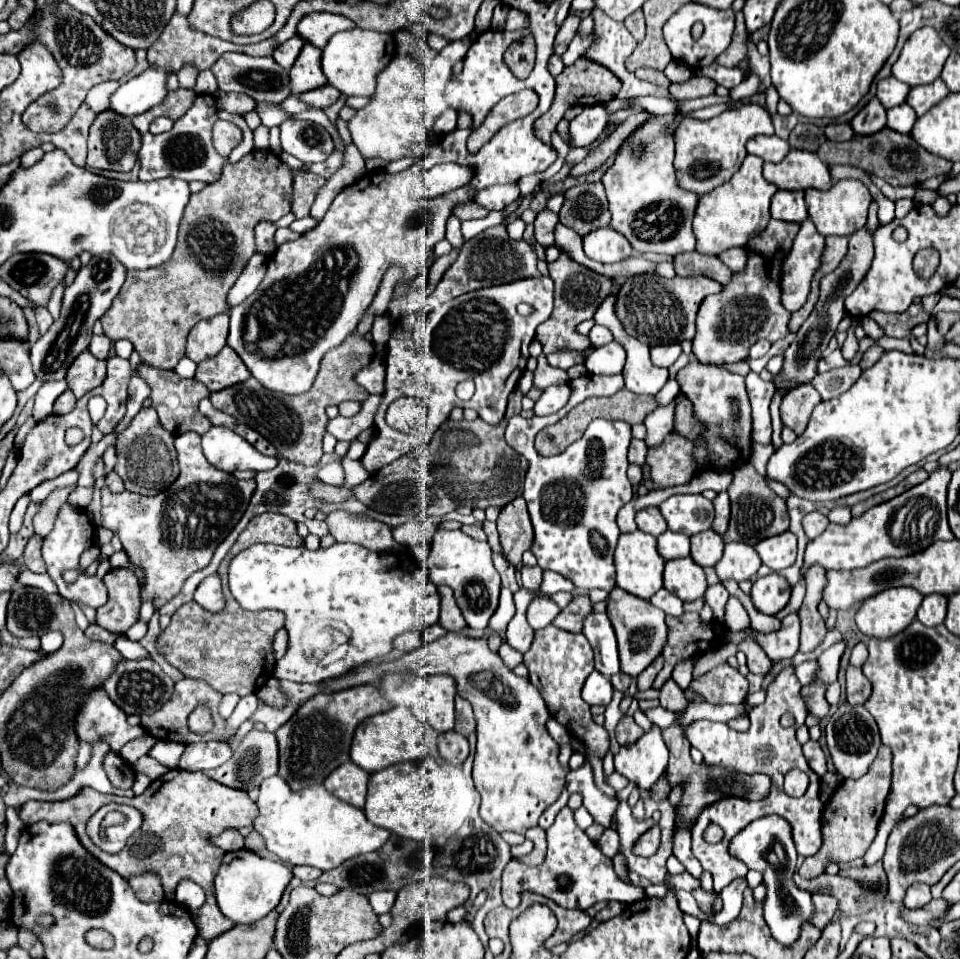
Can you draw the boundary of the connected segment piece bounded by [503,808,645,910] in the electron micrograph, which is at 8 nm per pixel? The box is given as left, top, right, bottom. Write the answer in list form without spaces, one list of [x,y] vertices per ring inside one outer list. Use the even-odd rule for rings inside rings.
[[[563,808],[557,814],[553,826],[549,828],[547,842],[549,842],[547,858],[541,866],[525,866],[521,862],[511,860],[503,870],[503,902],[507,908],[519,906],[521,892],[535,892],[551,898],[563,908],[579,908],[579,910],[587,910],[589,906],[601,900],[617,900],[631,904],[645,898],[645,890],[641,886],[635,888],[631,884],[621,882],[621,878],[617,878],[613,870],[613,860],[601,854],[597,844],[575,824],[571,808]],[[559,876],[569,878],[567,888],[561,888]]]

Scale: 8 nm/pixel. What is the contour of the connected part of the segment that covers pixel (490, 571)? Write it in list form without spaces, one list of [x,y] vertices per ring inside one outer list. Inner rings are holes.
[[[439,528],[433,536],[433,550],[429,560],[425,562],[427,574],[433,584],[447,584],[457,600],[457,606],[467,620],[467,626],[473,630],[485,630],[489,618],[497,610],[499,604],[499,588],[501,578],[491,560],[491,546],[487,542],[475,540],[461,530],[445,530]]]

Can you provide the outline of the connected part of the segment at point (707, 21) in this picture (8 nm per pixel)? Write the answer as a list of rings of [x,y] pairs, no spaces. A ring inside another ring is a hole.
[[[689,2],[667,20],[663,34],[665,34],[665,42],[667,42],[673,58],[677,62],[687,64],[693,70],[699,70],[699,68],[705,68],[709,64],[715,64],[717,56],[729,48],[731,36],[733,36],[733,24],[735,24],[735,12],[733,10],[715,10],[711,6]],[[695,22],[703,22],[703,26],[705,26],[705,32],[699,40],[693,40],[693,36],[691,36],[691,26]]]

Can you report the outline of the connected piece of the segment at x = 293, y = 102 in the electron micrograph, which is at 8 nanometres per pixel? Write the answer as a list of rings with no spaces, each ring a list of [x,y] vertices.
[[[291,96],[289,100],[281,102],[281,110],[283,110],[283,112],[287,112],[289,116],[293,116],[293,114],[299,114],[299,112],[303,112],[303,110],[309,110],[309,106],[307,106],[307,104],[303,104],[297,96]]]

